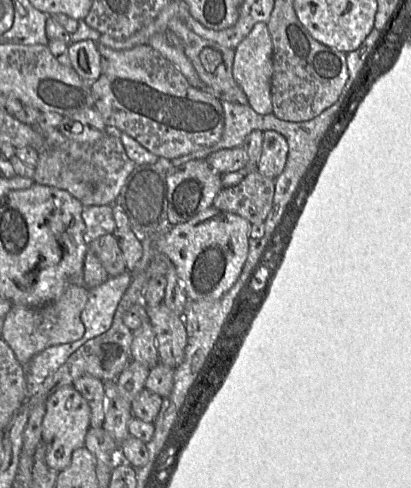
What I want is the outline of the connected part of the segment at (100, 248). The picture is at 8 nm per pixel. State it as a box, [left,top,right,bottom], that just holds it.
[89,234,126,278]

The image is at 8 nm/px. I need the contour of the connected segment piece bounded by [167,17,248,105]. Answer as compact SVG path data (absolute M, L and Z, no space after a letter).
M174 17L170 20L167 31L171 31L171 33L180 41L185 55L191 61L201 81L219 92L221 94L221 100L227 100L235 104L248 104L245 93L232 76L235 49L227 48L211 40L202 38L189 29L185 22L178 17Z

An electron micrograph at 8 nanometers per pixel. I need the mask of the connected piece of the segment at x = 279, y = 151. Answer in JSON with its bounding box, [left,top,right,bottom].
[256,130,287,179]

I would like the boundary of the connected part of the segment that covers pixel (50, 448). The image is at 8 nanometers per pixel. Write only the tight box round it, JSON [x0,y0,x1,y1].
[41,385,91,472]

